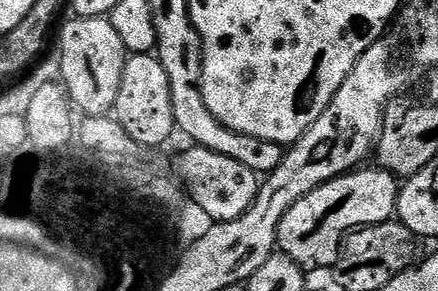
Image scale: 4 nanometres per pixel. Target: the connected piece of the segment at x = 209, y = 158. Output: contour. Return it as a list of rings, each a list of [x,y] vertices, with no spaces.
[[[187,147],[180,155],[177,177],[190,198],[195,200],[215,223],[240,217],[258,195],[261,184],[260,174],[249,171],[249,167],[236,163],[226,155],[217,155],[217,151],[198,147]]]

